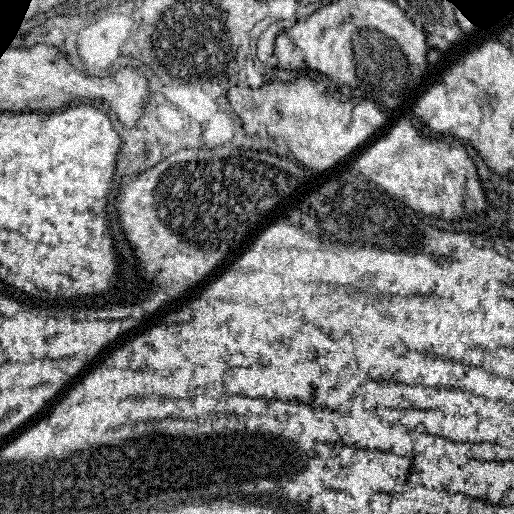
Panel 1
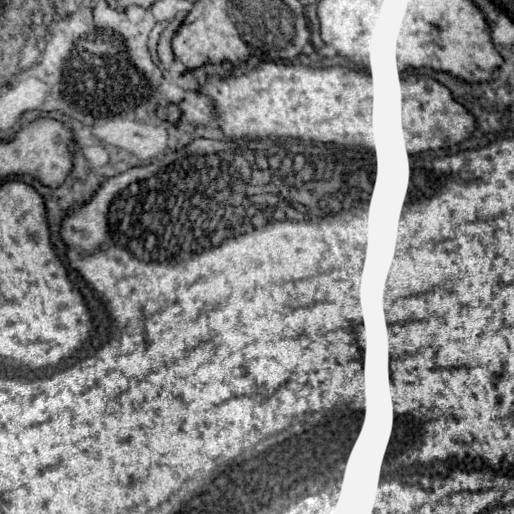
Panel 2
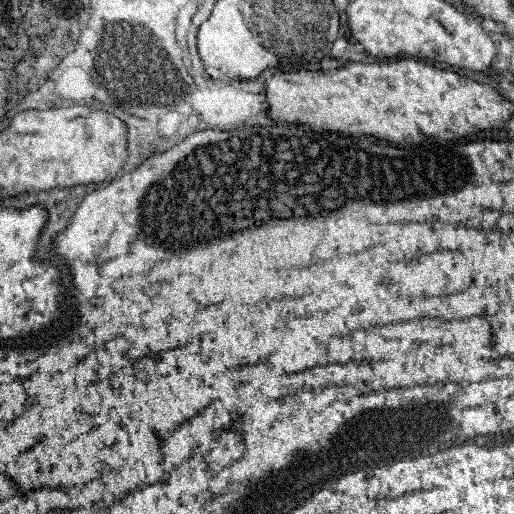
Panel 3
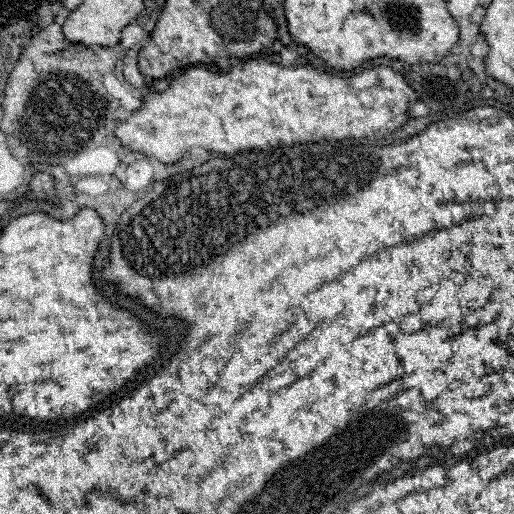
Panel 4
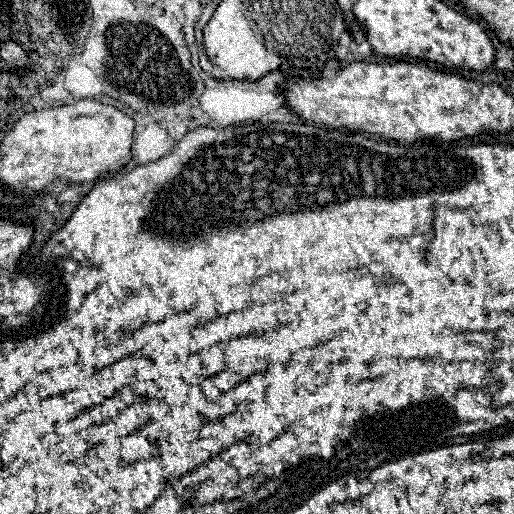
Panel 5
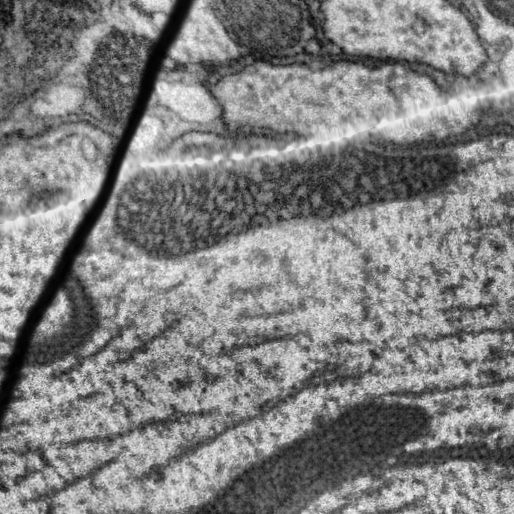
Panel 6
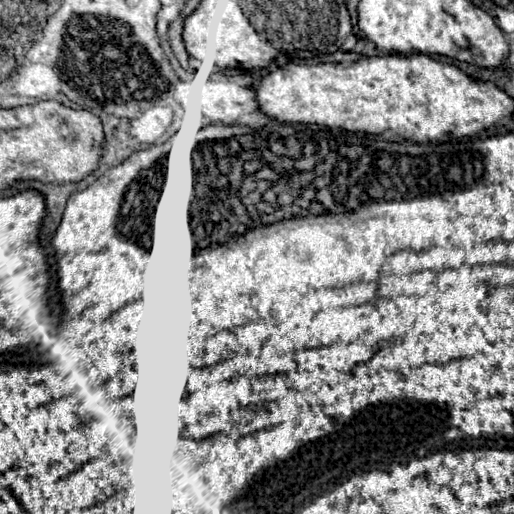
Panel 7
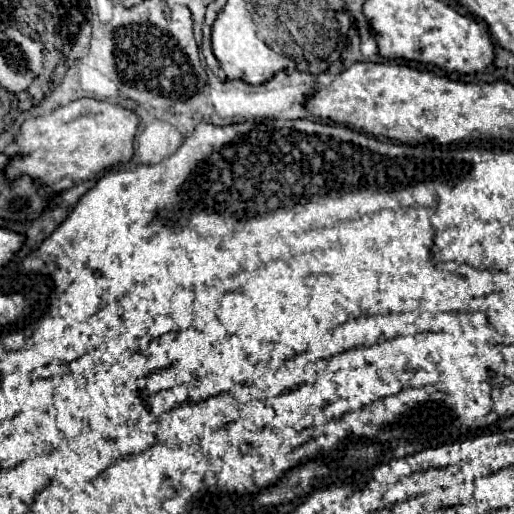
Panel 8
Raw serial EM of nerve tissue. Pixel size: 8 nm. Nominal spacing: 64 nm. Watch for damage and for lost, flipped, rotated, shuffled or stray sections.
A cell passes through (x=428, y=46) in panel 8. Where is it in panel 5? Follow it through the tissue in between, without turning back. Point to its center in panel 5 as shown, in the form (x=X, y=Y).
(x=410, y=23)

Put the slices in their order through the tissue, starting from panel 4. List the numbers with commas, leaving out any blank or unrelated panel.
4, 1, 2, 6, 7, 3, 5, 8

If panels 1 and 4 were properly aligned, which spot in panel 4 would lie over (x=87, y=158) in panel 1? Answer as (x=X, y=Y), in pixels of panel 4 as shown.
(x=47, y=262)

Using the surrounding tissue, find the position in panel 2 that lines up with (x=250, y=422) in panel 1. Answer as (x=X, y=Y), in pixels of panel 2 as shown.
(x=314, y=415)

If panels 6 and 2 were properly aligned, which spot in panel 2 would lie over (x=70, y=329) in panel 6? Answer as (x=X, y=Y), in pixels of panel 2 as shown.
(x=72, y=337)

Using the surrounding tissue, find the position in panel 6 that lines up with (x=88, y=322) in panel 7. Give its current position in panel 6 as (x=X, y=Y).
(x=102, y=320)

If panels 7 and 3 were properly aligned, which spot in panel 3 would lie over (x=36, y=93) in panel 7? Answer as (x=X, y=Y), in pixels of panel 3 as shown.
(x=60, y=100)

